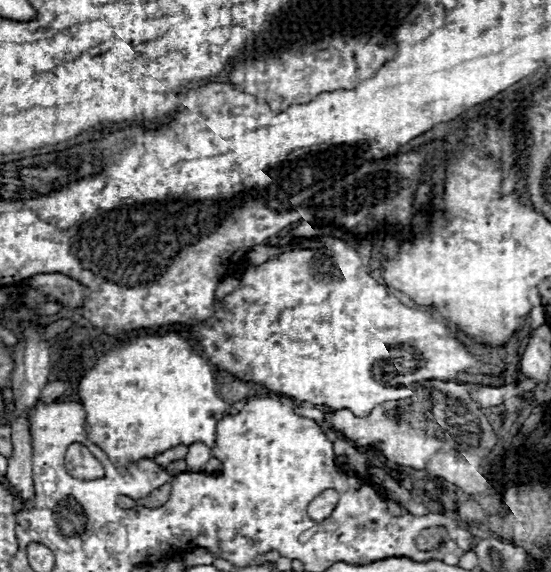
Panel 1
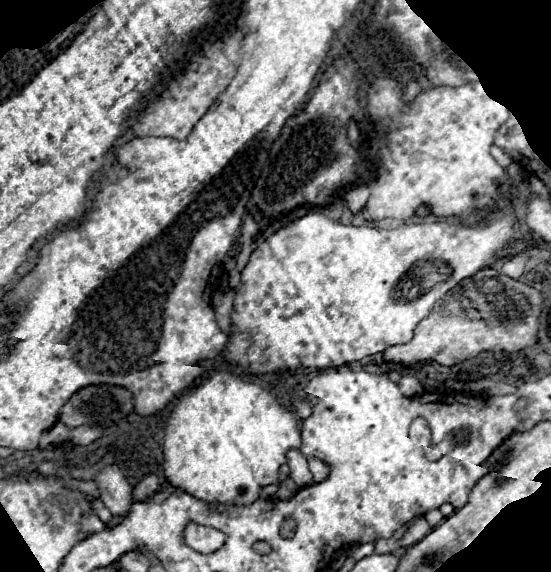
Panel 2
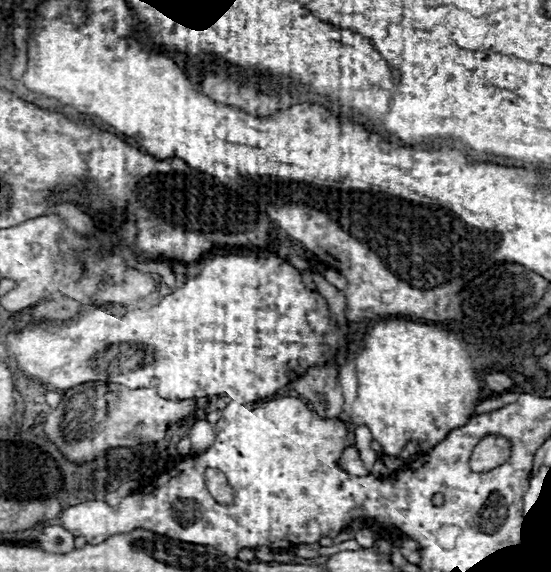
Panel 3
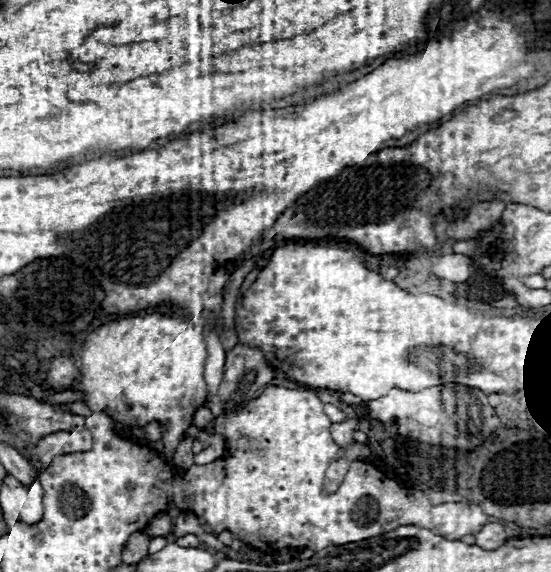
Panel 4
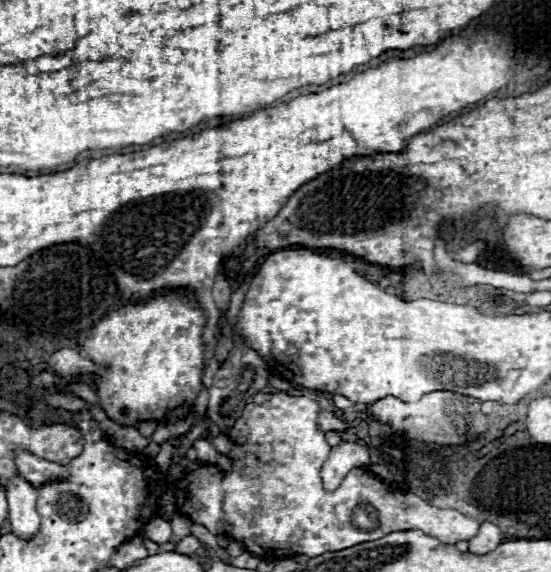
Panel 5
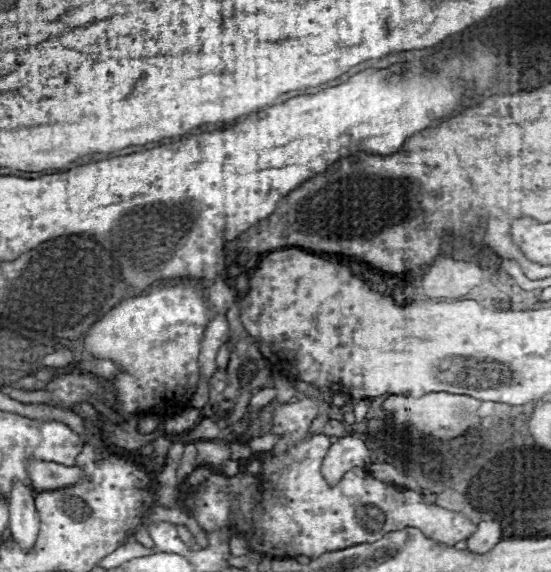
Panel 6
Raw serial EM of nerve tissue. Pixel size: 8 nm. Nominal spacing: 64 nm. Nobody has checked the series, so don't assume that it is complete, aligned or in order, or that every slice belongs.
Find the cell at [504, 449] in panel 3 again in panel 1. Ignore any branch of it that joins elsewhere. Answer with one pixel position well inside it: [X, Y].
[81, 465]

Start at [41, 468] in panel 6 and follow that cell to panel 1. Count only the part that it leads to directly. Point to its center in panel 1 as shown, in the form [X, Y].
[2, 436]

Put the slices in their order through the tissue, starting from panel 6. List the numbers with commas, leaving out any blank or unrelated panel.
6, 5, 4, 3, 2, 1

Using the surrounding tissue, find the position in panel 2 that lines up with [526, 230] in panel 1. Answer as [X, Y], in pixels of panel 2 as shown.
[456, 105]

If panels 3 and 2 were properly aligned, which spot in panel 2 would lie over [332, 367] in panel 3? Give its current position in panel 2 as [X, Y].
[267, 374]

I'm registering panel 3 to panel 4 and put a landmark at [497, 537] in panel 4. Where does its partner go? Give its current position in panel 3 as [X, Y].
[50, 537]

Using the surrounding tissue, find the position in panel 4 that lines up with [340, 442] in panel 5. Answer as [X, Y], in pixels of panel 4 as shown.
[345, 436]

